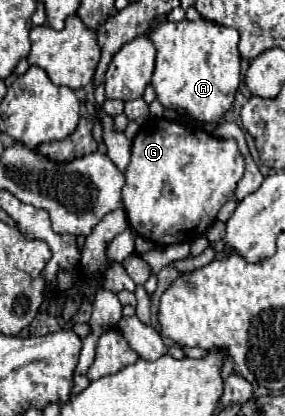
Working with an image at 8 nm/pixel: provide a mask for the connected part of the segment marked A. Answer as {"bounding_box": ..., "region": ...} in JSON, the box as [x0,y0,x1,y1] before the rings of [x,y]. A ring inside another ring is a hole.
{"bounding_box":[150,18,240,124],"region":[[[204,18],[196,22],[160,20],[150,32],[150,40],[158,52],[152,76],[152,86],[158,102],[164,108],[186,112],[194,120],[220,124],[224,120],[224,114],[234,106],[236,90],[240,86],[238,32]]]}

